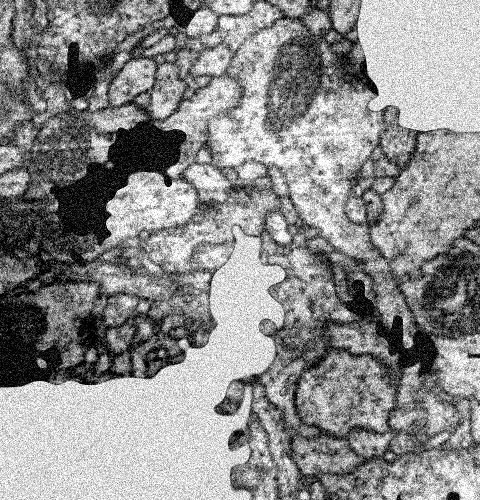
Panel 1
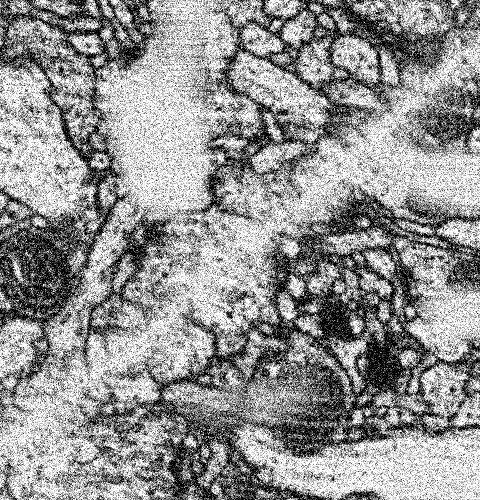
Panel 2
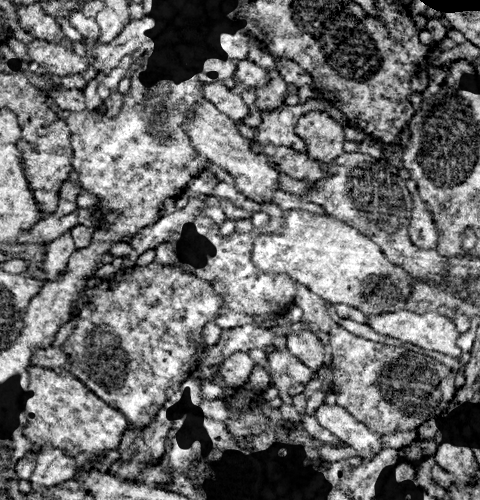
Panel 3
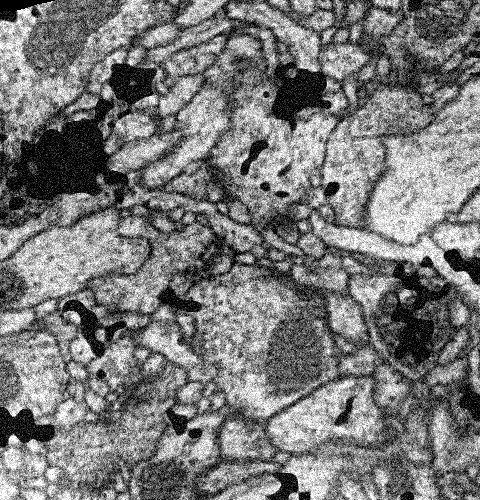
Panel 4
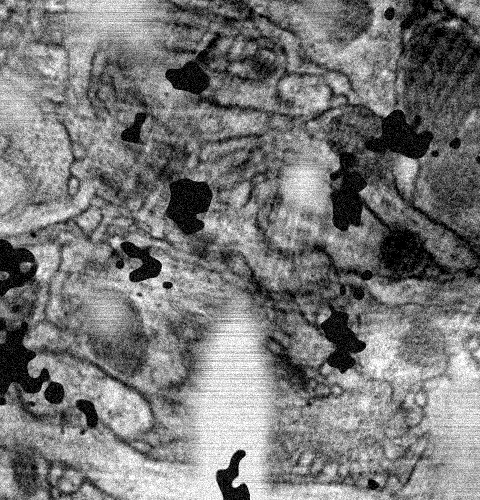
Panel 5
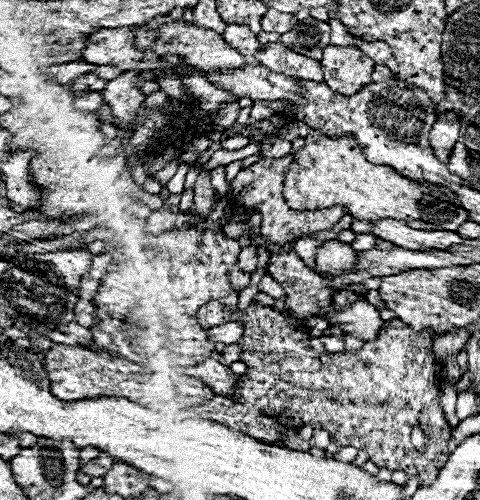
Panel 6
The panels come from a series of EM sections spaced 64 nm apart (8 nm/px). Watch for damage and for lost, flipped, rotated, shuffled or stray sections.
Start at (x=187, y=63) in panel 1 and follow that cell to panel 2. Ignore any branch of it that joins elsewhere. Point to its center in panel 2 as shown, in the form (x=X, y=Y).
(x=299, y=30)

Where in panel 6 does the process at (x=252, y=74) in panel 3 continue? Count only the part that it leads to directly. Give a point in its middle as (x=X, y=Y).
(x=279, y=23)

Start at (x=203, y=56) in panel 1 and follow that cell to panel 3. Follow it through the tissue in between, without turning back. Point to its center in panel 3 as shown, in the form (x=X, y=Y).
(x=224, y=99)

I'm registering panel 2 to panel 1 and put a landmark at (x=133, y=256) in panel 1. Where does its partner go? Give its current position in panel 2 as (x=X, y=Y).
(x=366, y=214)

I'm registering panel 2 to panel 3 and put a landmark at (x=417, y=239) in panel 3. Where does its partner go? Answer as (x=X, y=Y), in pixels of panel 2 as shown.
(x=473, y=144)

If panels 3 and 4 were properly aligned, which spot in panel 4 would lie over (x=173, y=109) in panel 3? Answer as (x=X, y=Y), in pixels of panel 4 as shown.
(x=226, y=105)

